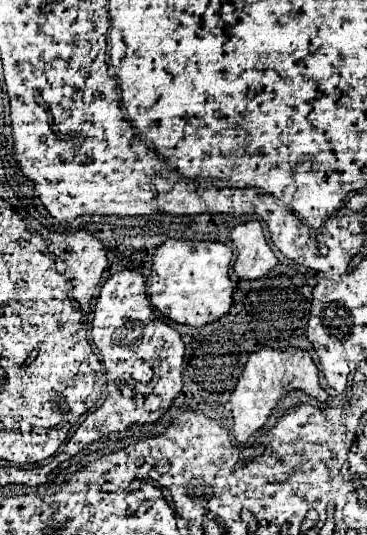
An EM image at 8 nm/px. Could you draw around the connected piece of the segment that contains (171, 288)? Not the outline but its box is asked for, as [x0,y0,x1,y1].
[150,240,234,328]

